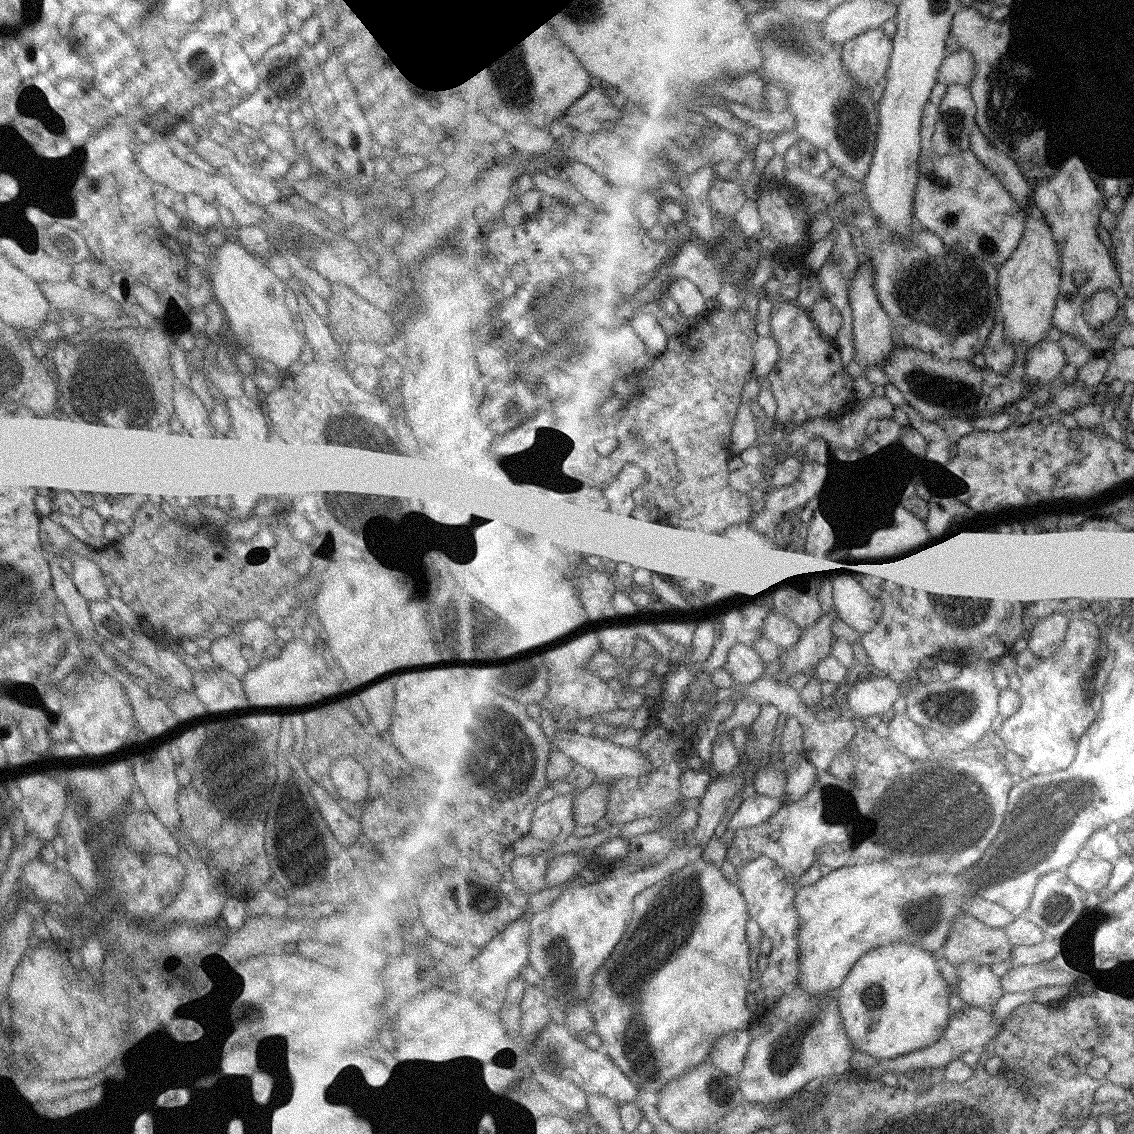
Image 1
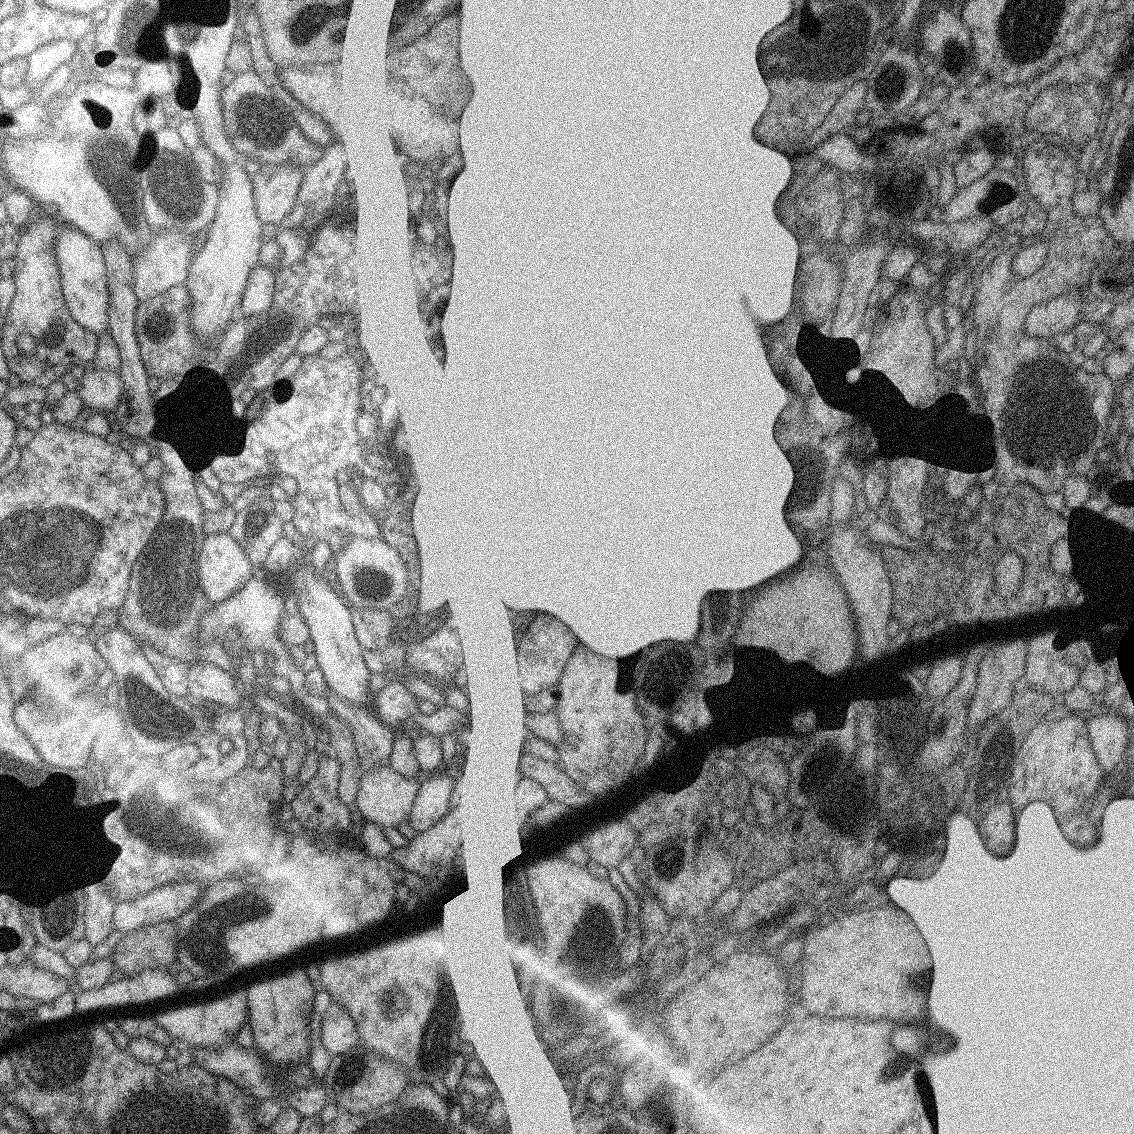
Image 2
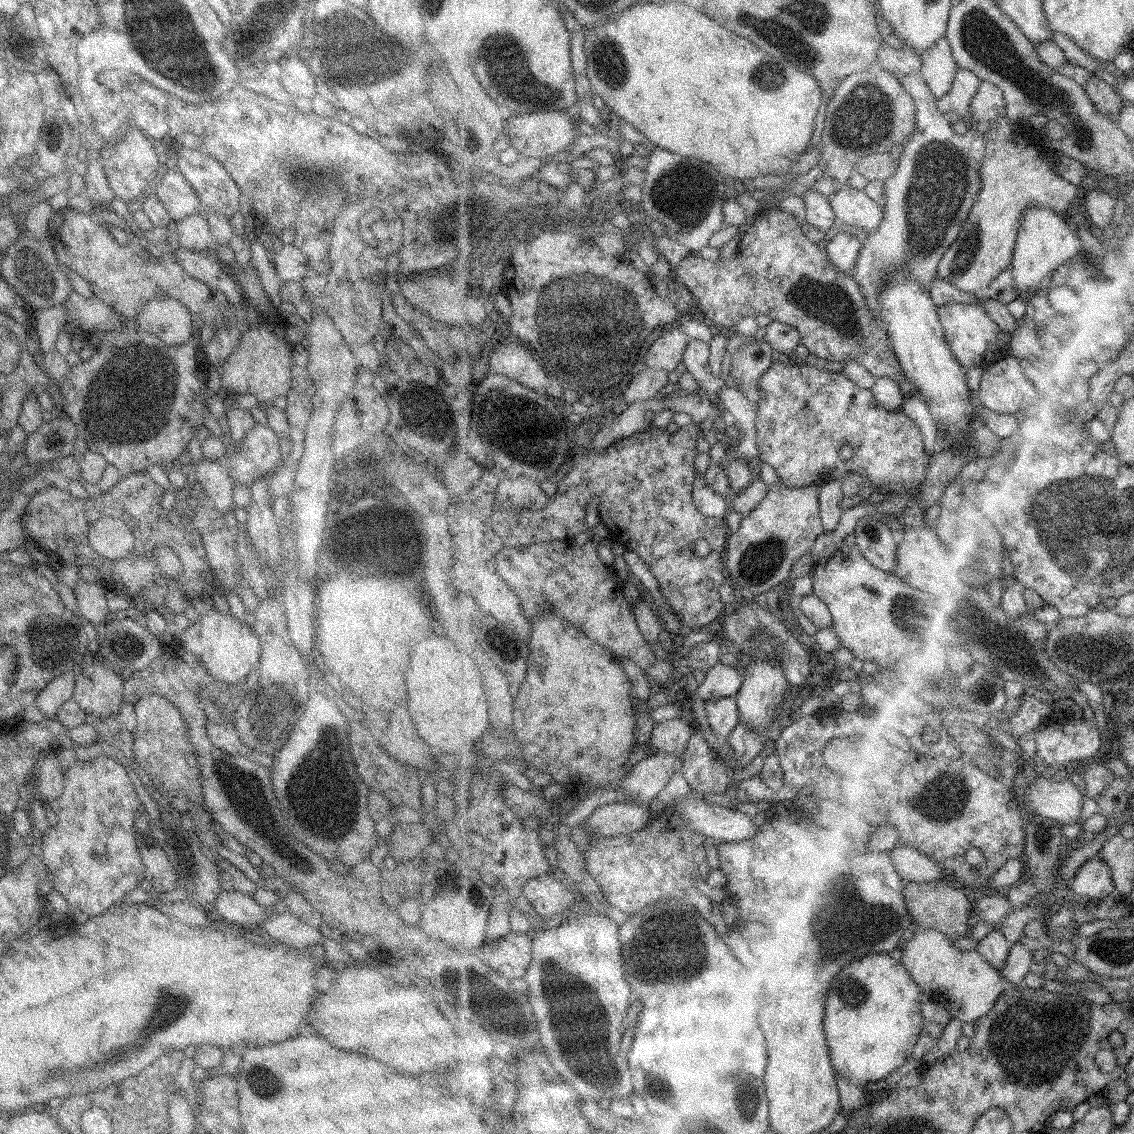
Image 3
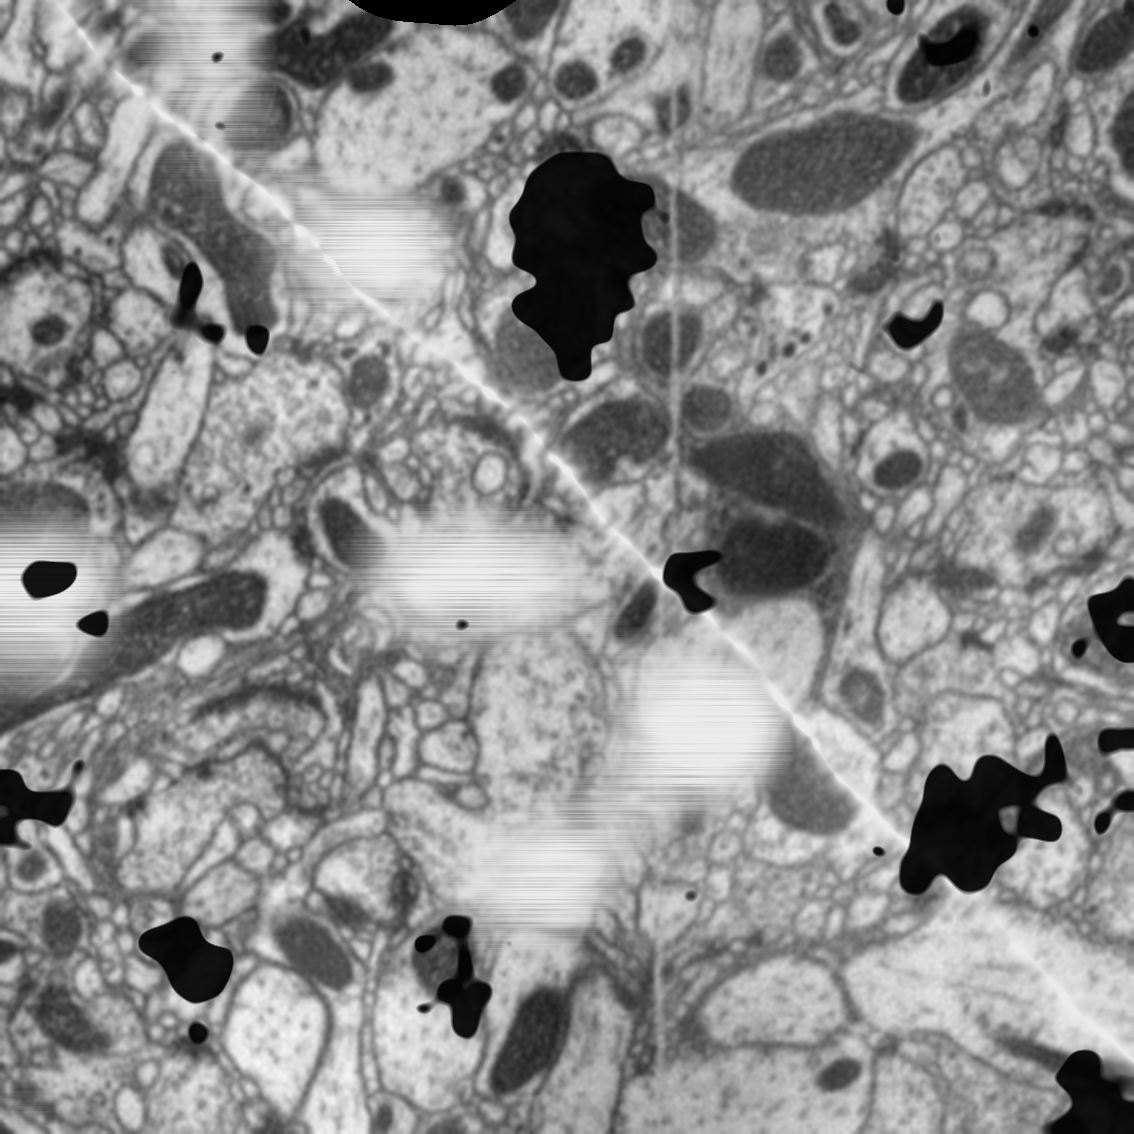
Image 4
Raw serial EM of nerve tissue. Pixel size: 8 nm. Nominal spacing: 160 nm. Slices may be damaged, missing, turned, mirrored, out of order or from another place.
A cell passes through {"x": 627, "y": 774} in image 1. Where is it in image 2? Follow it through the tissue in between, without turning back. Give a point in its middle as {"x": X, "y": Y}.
{"x": 435, "y": 847}

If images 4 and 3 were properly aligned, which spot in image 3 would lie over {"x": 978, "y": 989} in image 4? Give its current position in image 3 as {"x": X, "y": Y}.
{"x": 144, "y": 1003}

